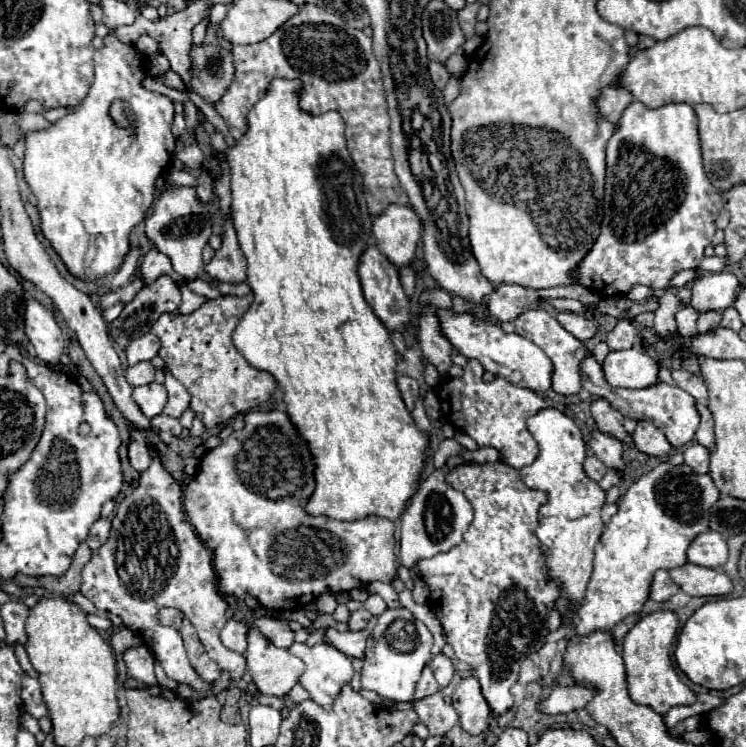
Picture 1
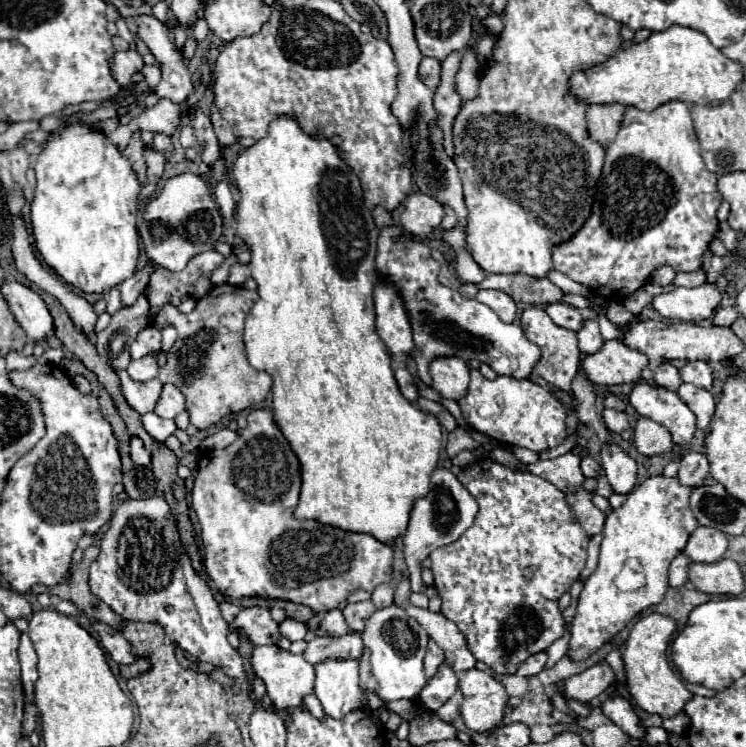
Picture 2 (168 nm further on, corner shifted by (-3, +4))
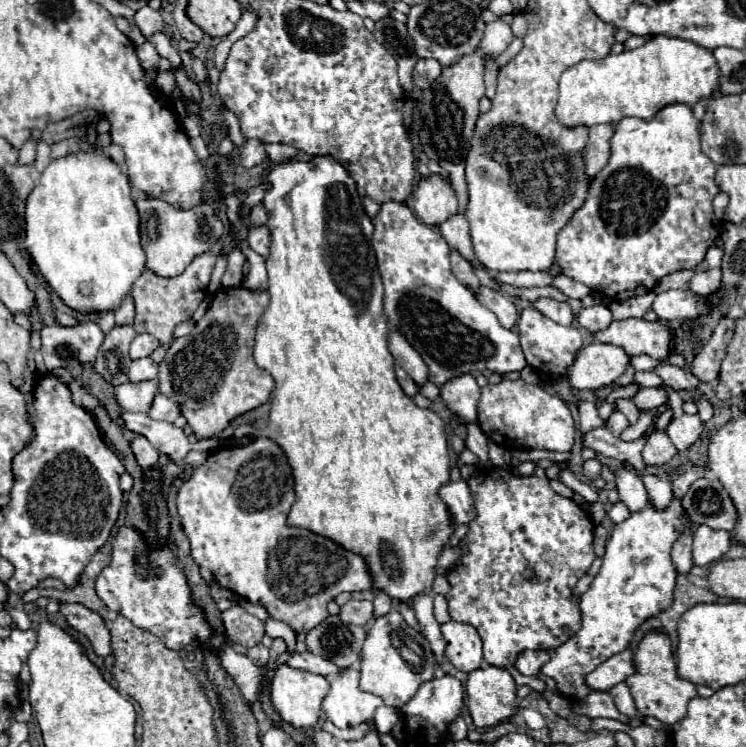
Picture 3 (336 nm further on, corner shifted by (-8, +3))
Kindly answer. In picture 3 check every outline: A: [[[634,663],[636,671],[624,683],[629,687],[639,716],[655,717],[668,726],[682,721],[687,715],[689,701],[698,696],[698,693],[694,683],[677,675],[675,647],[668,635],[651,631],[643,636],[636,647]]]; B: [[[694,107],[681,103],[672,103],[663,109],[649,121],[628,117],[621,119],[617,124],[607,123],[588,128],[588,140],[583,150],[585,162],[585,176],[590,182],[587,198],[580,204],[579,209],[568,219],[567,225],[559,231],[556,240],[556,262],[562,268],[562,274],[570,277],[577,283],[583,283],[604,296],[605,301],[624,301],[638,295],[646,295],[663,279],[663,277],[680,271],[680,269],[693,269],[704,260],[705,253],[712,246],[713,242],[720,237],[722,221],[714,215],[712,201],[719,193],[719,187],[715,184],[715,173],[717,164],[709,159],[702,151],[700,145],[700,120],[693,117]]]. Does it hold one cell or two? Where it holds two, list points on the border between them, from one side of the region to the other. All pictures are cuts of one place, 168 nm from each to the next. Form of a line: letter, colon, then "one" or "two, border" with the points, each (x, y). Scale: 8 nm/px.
A: one
B: two, border (614, 124), (613, 132), (608, 140), (610, 154), (607, 162), (589, 181)

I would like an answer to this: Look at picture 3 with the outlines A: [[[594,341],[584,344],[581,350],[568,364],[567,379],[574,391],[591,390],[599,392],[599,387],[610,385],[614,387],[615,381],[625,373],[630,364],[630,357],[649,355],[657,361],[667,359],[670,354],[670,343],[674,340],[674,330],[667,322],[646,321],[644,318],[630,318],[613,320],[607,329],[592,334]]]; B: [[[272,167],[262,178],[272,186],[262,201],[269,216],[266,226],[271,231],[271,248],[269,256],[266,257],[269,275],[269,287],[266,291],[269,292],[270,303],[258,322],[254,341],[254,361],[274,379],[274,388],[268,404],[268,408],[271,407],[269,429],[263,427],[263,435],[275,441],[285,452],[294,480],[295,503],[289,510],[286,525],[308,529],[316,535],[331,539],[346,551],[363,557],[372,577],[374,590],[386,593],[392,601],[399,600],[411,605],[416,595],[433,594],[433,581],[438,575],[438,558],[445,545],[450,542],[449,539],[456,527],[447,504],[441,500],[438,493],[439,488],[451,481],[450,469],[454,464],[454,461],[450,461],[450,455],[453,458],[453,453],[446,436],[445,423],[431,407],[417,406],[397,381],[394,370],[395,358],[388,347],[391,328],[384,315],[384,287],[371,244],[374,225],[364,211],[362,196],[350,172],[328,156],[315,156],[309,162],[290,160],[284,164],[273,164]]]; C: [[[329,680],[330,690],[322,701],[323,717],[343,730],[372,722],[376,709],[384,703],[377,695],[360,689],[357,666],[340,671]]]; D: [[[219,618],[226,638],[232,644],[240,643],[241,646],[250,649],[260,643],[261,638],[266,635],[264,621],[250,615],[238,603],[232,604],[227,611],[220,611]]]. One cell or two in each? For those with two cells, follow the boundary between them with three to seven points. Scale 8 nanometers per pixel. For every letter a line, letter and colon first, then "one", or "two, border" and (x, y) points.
A: two, border (594, 340), (620, 346), (630, 356)
B: one
C: one
D: one

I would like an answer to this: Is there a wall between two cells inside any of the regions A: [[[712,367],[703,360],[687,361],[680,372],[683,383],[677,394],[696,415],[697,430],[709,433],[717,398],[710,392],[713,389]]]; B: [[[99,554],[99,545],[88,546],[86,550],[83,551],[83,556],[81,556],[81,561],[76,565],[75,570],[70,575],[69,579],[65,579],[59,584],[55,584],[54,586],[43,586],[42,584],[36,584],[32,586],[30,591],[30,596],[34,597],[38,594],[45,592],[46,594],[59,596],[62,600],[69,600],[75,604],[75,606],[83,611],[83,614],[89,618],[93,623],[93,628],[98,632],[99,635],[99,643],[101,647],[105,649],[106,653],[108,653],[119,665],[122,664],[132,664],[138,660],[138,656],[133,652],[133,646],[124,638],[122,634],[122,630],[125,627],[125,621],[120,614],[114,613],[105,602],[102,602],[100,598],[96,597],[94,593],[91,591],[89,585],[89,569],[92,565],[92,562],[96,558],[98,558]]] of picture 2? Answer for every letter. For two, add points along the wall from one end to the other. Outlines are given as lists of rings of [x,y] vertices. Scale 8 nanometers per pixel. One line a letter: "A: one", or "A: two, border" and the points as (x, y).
A: two, border (683, 383), (689, 382), (709, 391)
B: two, border (92, 622), (97, 620), (106, 623), (121, 632)

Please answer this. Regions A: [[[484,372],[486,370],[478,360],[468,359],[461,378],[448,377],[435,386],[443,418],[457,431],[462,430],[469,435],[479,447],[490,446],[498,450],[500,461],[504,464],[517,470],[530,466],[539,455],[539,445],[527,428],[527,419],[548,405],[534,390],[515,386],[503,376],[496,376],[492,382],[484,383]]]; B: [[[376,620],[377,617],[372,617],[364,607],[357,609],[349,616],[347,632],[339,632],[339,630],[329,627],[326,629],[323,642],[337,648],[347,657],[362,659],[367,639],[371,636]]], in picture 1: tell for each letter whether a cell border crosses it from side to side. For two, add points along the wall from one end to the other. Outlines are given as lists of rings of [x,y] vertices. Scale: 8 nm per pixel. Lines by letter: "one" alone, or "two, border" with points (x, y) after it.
A: one
B: two, border (371, 616), (361, 629), (348, 630)

